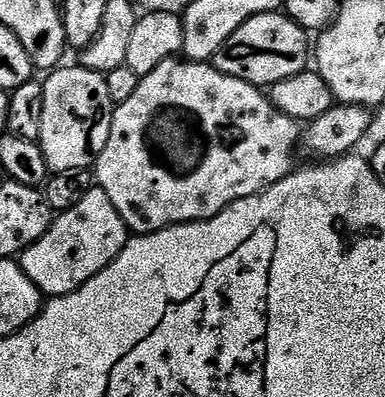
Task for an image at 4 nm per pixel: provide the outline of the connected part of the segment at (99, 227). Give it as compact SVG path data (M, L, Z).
M93 187L70 207L70 211L59 214L38 243L34 243L18 260L24 274L39 287L41 294L49 298L61 297L94 279L122 251L128 242L128 224L118 215L110 195L99 187Z

